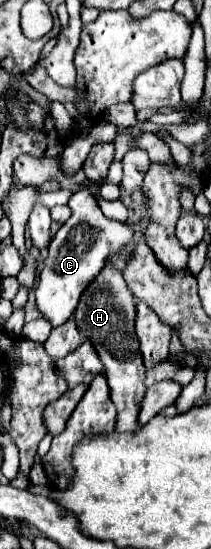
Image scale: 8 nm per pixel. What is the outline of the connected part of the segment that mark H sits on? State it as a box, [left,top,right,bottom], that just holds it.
[75,266,145,432]

